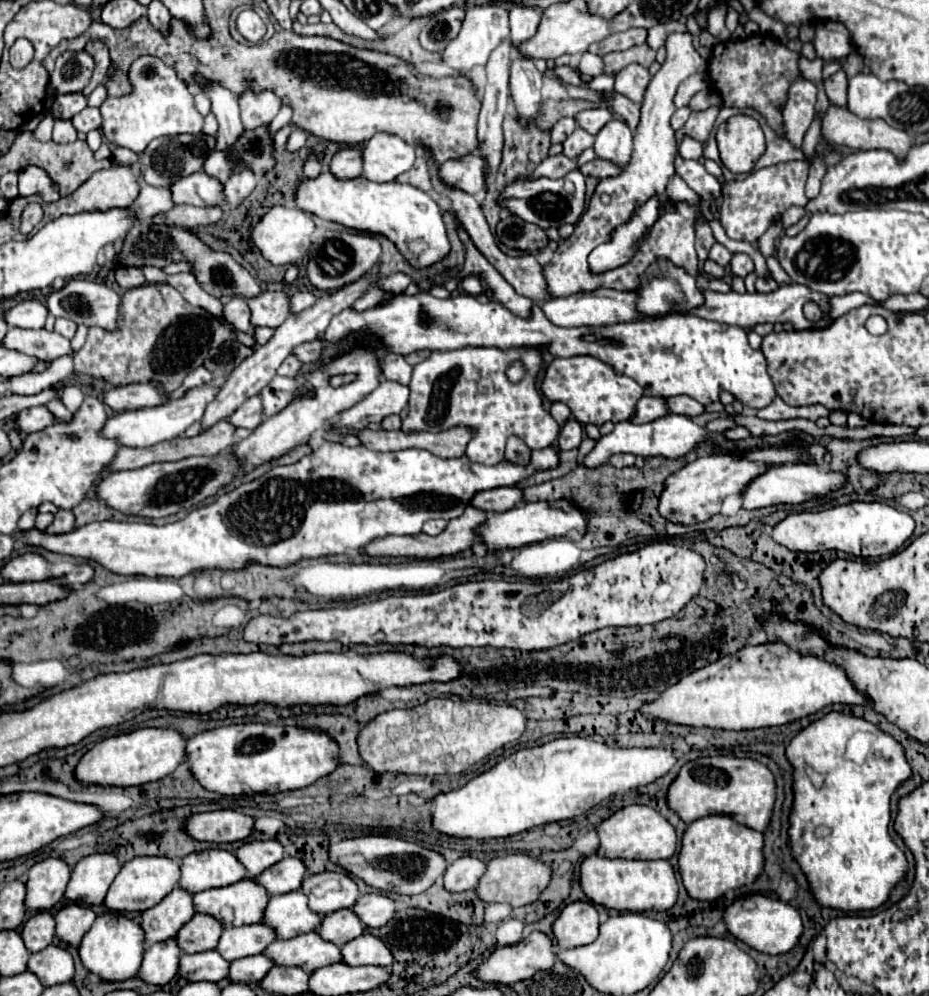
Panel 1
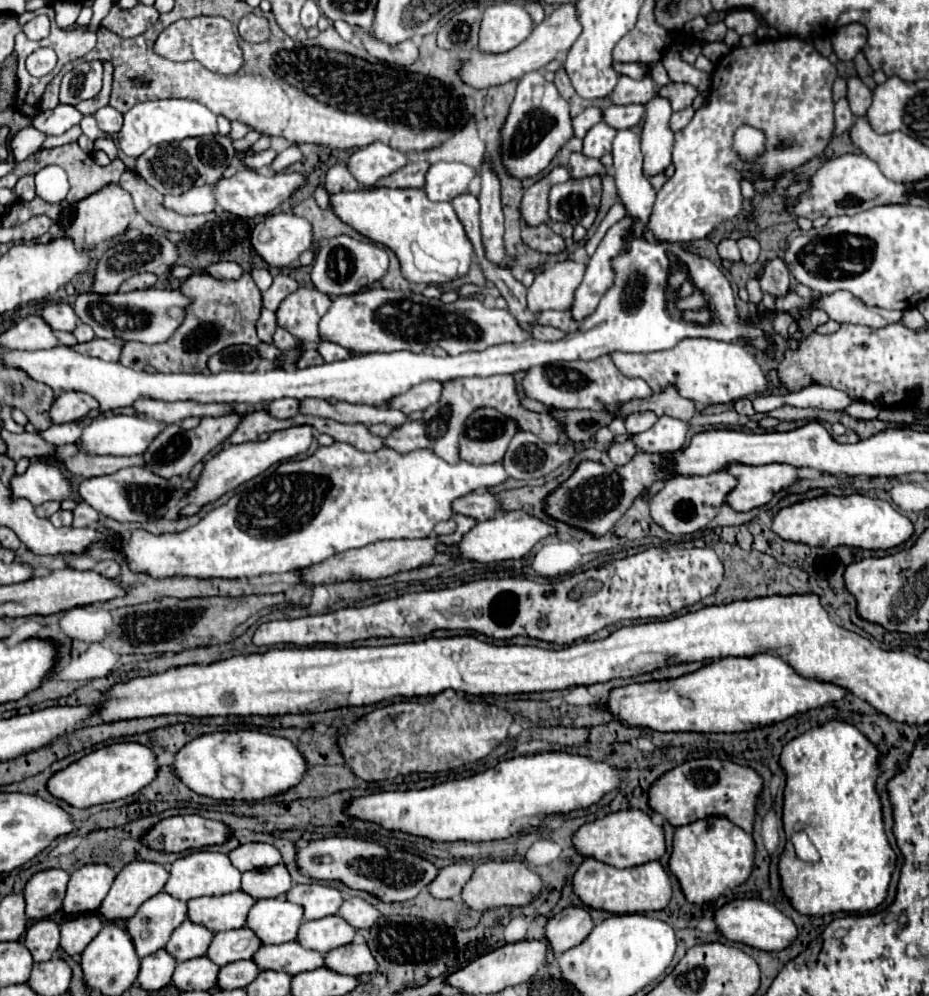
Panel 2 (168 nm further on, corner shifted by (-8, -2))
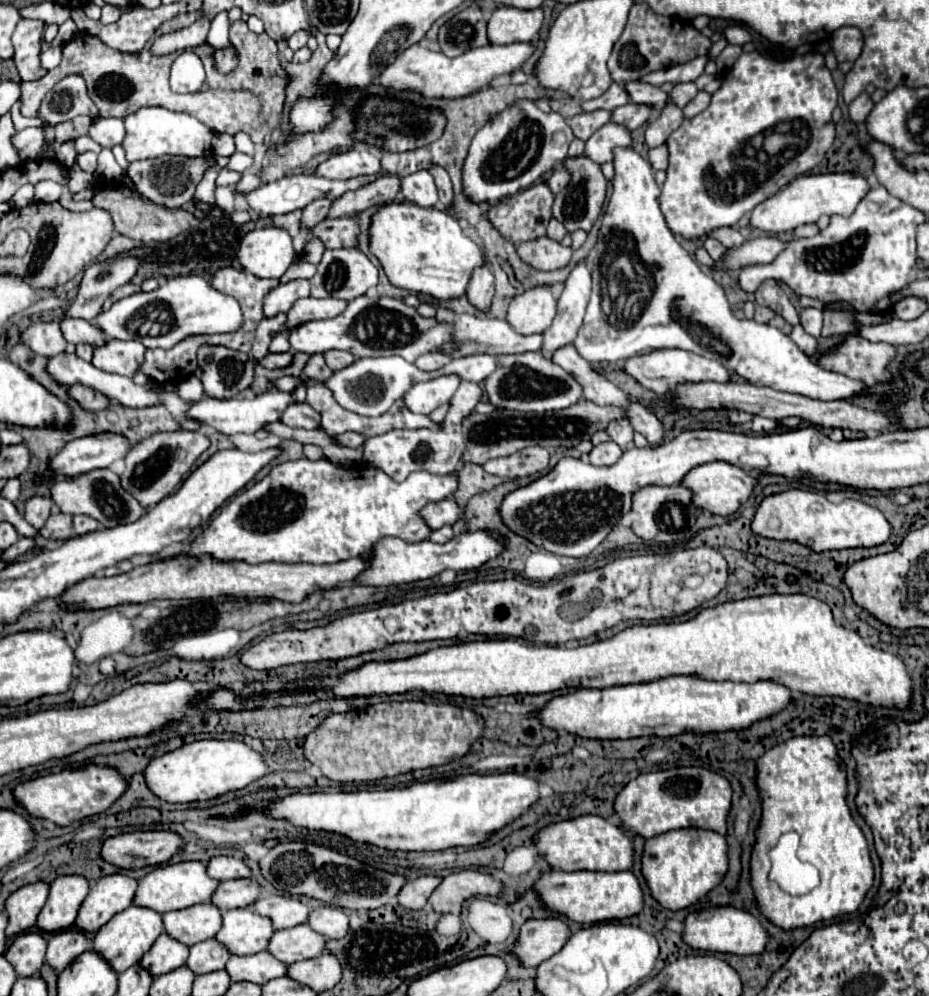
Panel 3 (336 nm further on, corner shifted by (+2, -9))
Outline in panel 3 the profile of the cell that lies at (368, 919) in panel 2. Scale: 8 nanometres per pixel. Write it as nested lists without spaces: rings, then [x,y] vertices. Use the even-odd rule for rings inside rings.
[[[323,906],[323,908],[315,908],[309,912],[309,918],[307,918],[307,924],[323,934],[325,938],[343,938],[349,930],[349,918],[347,914],[341,910],[341,908],[335,908],[335,906]]]

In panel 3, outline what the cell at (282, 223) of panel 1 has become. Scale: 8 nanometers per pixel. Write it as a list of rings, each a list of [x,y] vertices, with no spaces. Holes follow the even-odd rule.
[[[269,226],[245,234],[237,258],[243,270],[257,278],[281,278],[297,256],[293,254],[291,236]]]

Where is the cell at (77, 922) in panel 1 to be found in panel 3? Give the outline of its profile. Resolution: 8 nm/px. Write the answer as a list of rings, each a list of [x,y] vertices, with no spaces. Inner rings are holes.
[[[63,930],[51,936],[47,950],[47,964],[59,974],[65,970],[79,954],[89,950],[89,940],[81,930]]]

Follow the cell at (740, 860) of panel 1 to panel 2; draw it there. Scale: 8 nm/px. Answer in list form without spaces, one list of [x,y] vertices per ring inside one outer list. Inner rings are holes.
[[[707,817],[685,827],[677,827],[669,869],[677,875],[689,903],[719,899],[727,889],[743,885],[755,867],[753,837],[725,817]]]

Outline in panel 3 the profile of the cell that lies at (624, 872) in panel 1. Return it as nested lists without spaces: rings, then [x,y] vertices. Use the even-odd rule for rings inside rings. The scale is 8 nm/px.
[[[549,870],[541,874],[535,882],[535,892],[539,902],[549,912],[559,912],[567,916],[569,920],[575,920],[579,924],[595,924],[605,920],[621,920],[629,918],[643,908],[643,892],[639,886],[639,880],[633,872],[561,872],[561,870]]]

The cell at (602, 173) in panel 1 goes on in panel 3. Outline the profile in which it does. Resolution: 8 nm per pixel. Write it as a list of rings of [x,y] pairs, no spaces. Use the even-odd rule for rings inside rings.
[[[565,168],[555,170],[555,172],[549,176],[549,180],[547,180],[547,186],[549,186],[549,190],[551,190],[553,194],[561,192],[567,184],[569,184],[569,172],[567,172]]]

